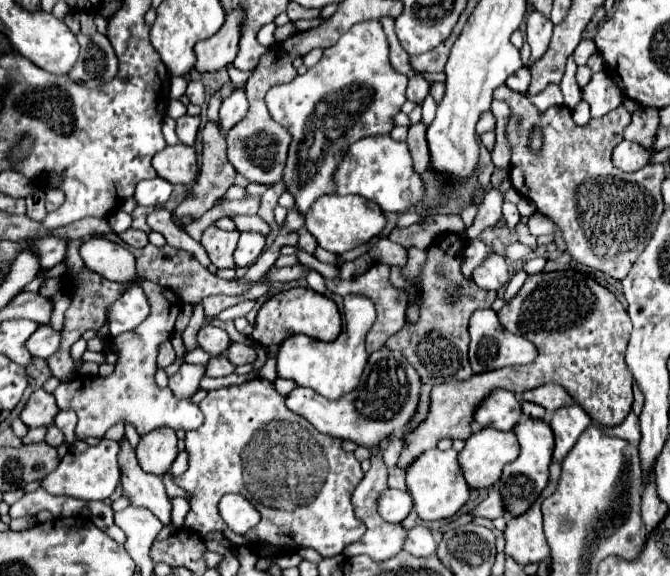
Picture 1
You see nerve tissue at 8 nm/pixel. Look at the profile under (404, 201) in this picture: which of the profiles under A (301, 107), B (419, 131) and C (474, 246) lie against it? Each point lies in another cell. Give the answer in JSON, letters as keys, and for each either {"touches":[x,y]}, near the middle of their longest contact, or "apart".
{"A":{"touches":[346,150]},"B":{"touches":[411,158]},"C":"apart"}

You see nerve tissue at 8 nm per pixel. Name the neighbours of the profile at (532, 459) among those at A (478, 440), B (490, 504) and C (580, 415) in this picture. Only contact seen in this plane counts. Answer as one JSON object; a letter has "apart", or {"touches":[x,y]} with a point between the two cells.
{"A":{"touches":[513,459]},"B":{"touches":[503,501]},"C":{"touches":[553,438]}}

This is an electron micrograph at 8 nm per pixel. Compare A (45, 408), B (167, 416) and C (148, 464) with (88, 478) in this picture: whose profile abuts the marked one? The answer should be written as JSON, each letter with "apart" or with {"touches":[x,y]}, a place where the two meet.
{"A":"apart","B":{"touches":[90,440]},"C":"apart"}

